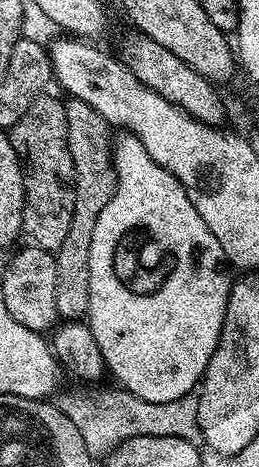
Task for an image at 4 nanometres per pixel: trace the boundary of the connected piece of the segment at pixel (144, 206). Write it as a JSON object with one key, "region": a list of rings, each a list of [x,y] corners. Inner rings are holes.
{"region":[[[122,132],[120,136],[118,141],[116,138],[112,142],[117,186],[114,195],[111,196],[111,201],[99,214],[98,222],[95,223],[95,235],[91,235],[91,303],[87,314],[87,324],[95,335],[95,343],[99,343],[99,351],[105,360],[108,376],[110,378],[113,376],[117,380],[114,382],[121,389],[151,403],[171,403],[175,399],[194,392],[205,375],[207,363],[219,343],[219,335],[227,311],[231,277],[225,274],[227,262],[224,251],[219,247],[219,239],[215,239],[215,235],[211,235],[211,227],[207,227],[207,223],[203,223],[203,215],[199,215],[199,211],[195,211],[195,207],[187,191],[179,183],[179,179],[175,179],[175,175],[171,175],[171,171],[167,171],[165,166],[155,163],[155,159],[151,159],[151,155],[147,155],[143,143],[139,143],[139,139],[133,134]]]}

